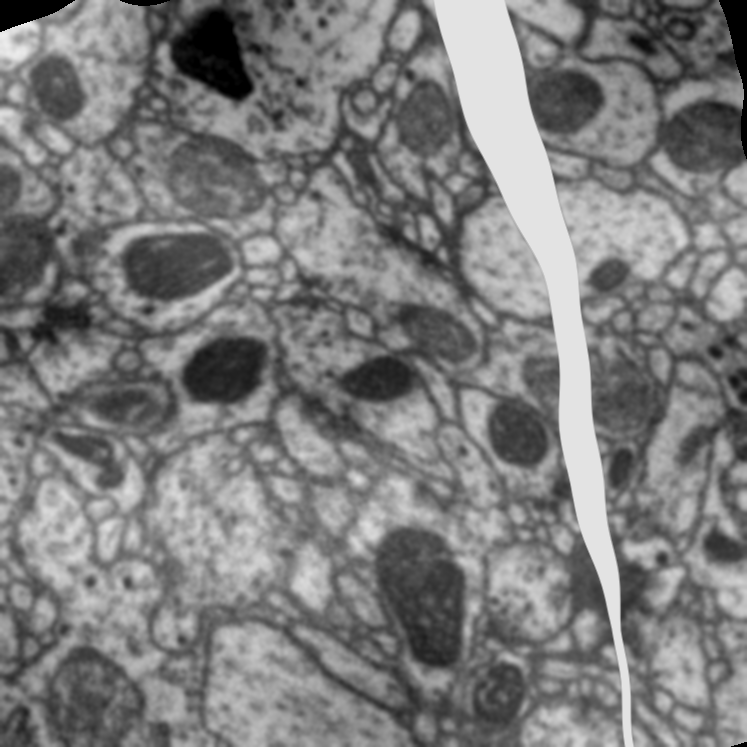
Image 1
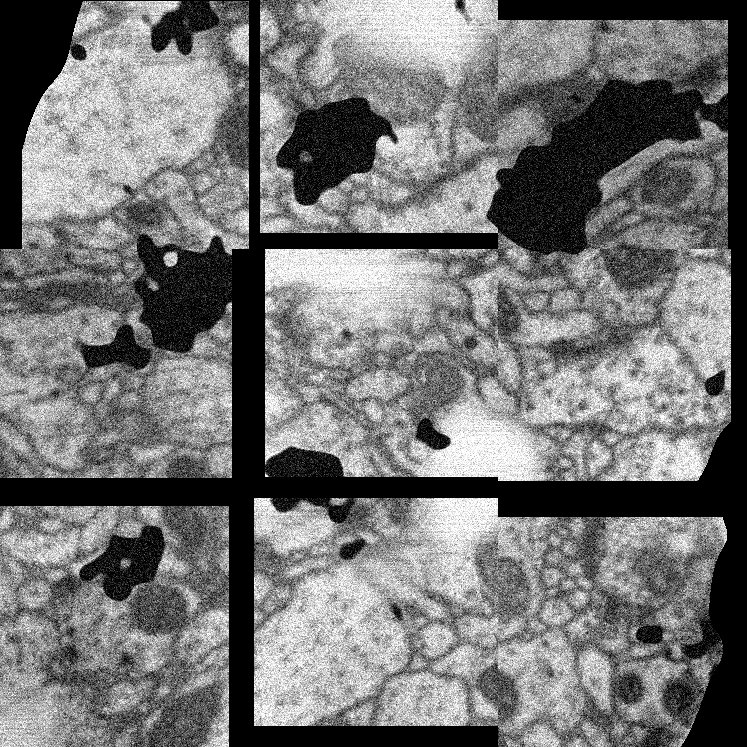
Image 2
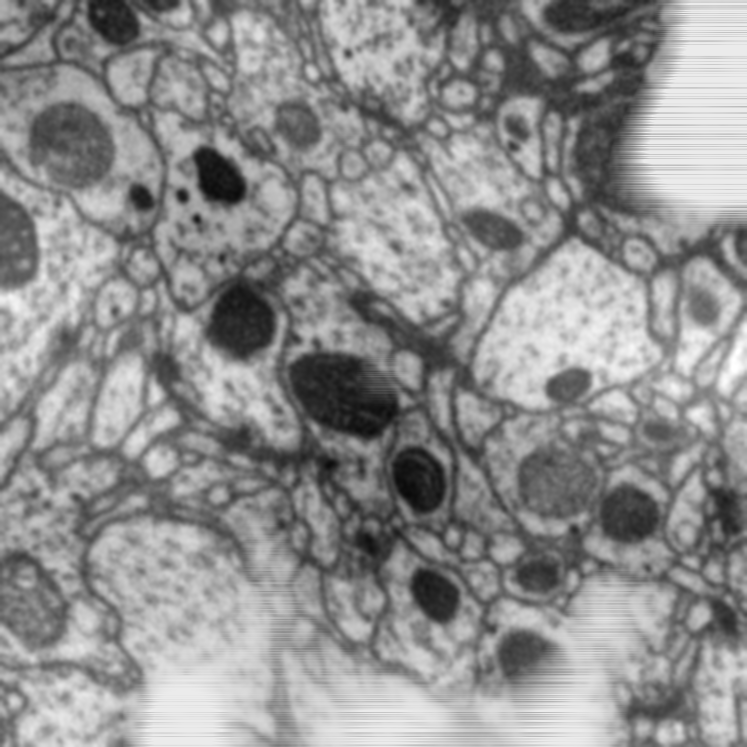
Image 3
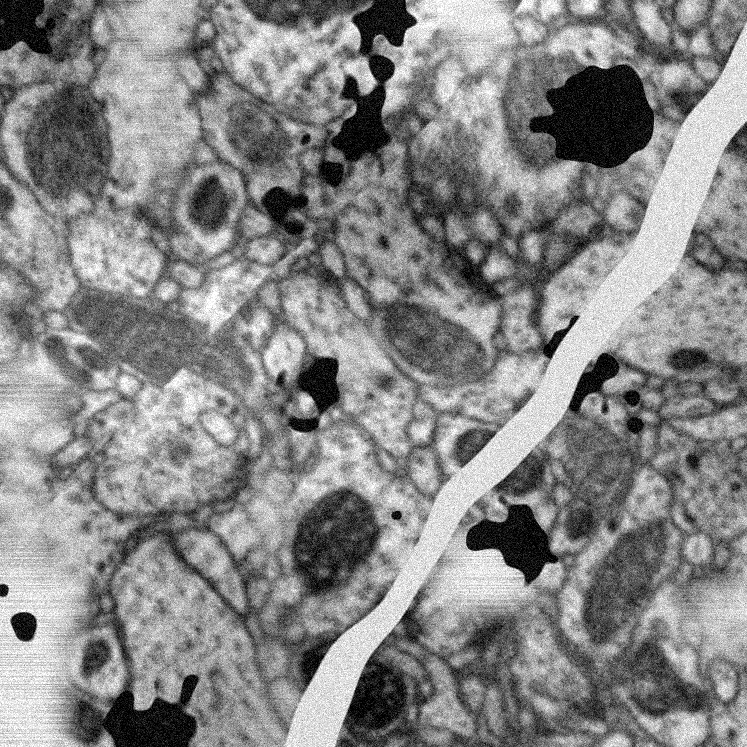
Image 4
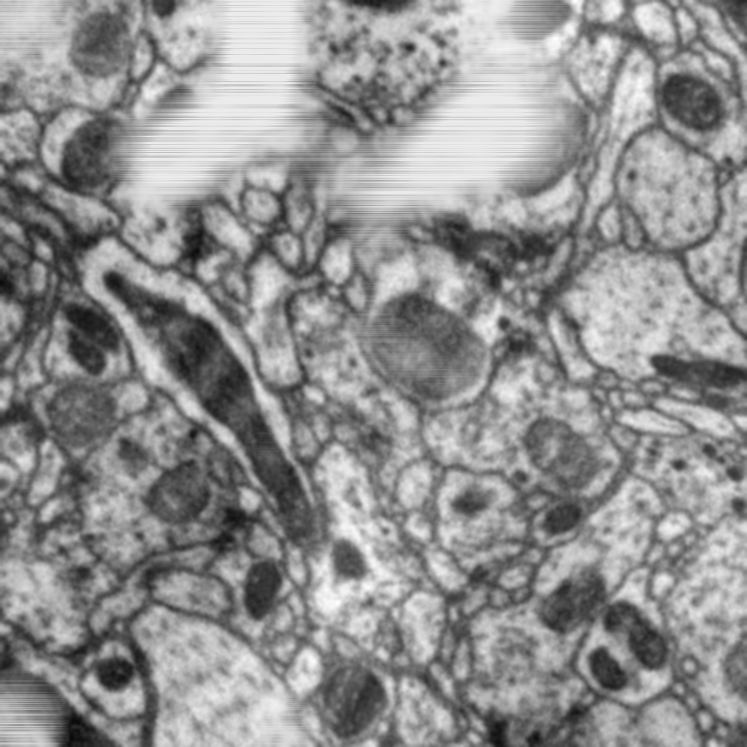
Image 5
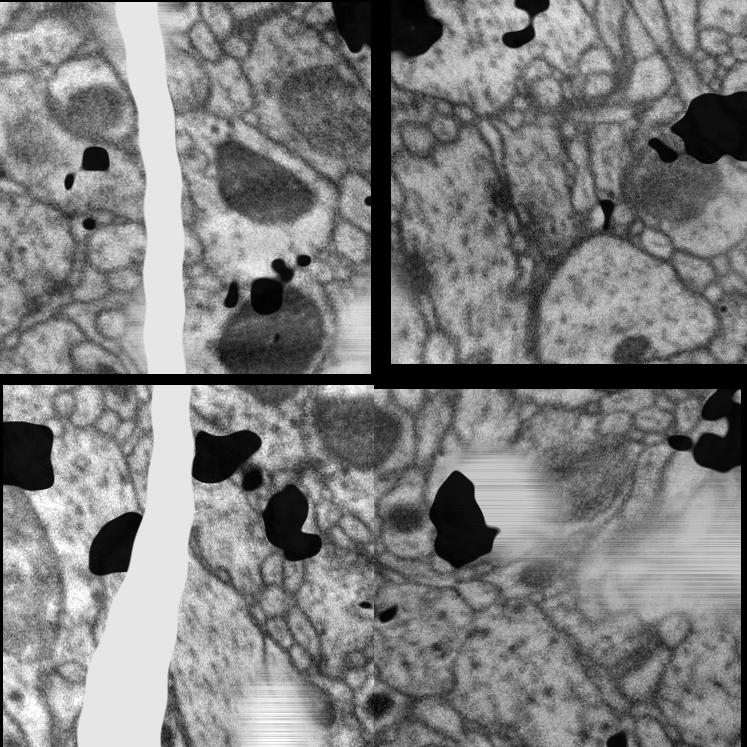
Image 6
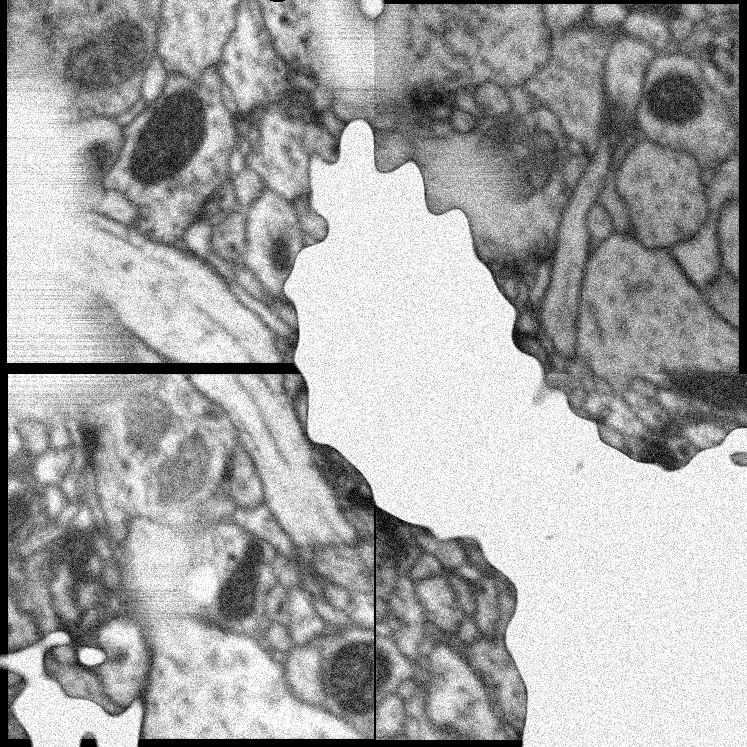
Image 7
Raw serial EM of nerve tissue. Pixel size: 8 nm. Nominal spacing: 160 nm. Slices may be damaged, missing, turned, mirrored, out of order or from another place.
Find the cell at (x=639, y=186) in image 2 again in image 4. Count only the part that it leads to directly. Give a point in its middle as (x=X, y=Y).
(x=59, y=144)

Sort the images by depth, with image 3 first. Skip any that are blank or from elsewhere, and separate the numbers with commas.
3, 6, 1, 4, 5, 7, 2

